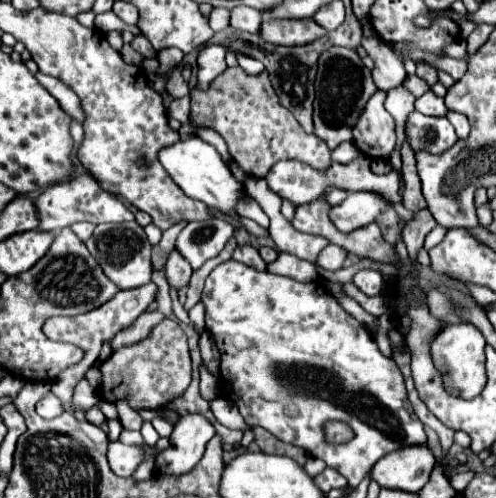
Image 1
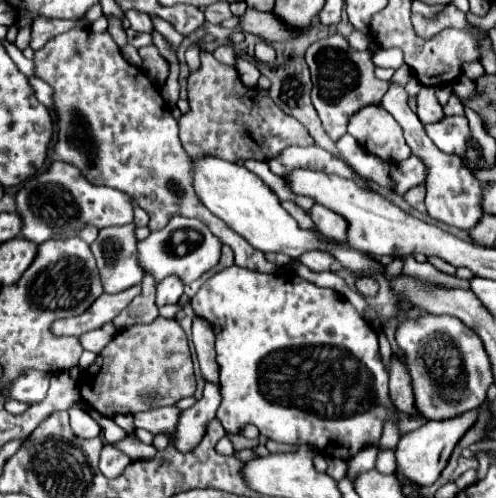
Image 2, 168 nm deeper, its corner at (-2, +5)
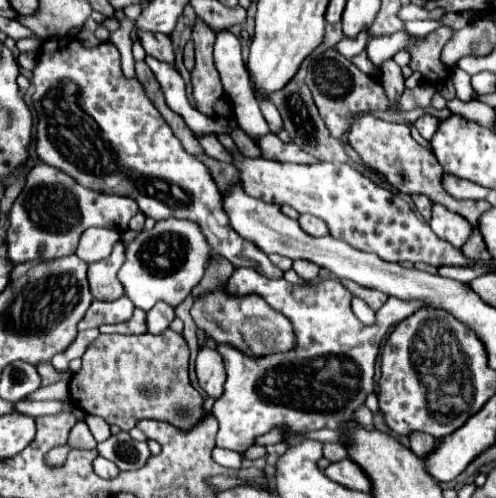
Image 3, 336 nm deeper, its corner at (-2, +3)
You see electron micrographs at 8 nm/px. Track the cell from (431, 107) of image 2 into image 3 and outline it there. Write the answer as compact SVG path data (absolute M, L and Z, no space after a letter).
M422 114L422 116L414 122L414 126L418 128L418 132L420 132L426 140L430 140L432 134L436 132L436 128L438 128L438 118L432 116L432 114Z

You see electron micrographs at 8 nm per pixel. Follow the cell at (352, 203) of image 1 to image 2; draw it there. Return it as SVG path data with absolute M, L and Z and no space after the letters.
M316 204L310 208L308 214L310 214L316 230L322 236L344 242L344 220L340 220L340 216L336 216L336 212L328 212L328 208L320 208Z

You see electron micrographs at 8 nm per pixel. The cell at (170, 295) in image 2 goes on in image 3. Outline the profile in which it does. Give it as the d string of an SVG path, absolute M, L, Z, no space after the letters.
M156 302L156 306L152 310L148 310L148 332L152 334L160 334L168 328L168 324L174 320L174 306L168 306L166 302Z

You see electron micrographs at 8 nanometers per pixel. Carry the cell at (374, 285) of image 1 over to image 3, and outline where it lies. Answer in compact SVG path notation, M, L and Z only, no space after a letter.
M342 280L342 284L356 296L356 298L360 298L360 300L364 300L372 310L378 310L386 300L388 300L388 296L384 294L384 292L378 292L378 290L368 290L368 288L364 288L364 286L356 286L354 282L350 282L350 280Z

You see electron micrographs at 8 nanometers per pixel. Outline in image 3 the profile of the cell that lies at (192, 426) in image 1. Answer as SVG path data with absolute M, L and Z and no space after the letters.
M208 340L196 358L196 374L200 388L206 390L206 394L214 400L218 400L224 392L224 382L226 382L226 372L222 366L222 358L216 350L216 342Z

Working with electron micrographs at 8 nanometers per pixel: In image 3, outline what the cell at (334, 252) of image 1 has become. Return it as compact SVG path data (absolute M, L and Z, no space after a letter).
M296 260L294 266L292 266L304 280L312 282L318 278L318 272L320 272L320 266L316 266L314 262L308 262L308 260Z

